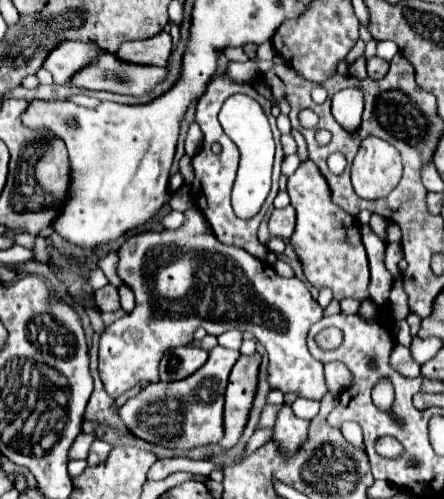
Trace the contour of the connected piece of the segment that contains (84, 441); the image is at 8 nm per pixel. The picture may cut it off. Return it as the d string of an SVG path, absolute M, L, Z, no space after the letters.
M79 435L75 439L75 443L71 445L71 451L69 451L69 459L85 459L87 457L87 451L89 451L89 445L93 443L93 435Z

